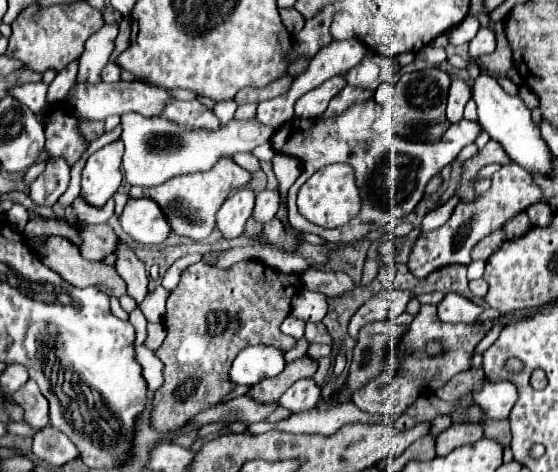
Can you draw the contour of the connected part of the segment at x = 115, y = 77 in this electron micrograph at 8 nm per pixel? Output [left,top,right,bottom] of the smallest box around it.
[101,62,120,83]

